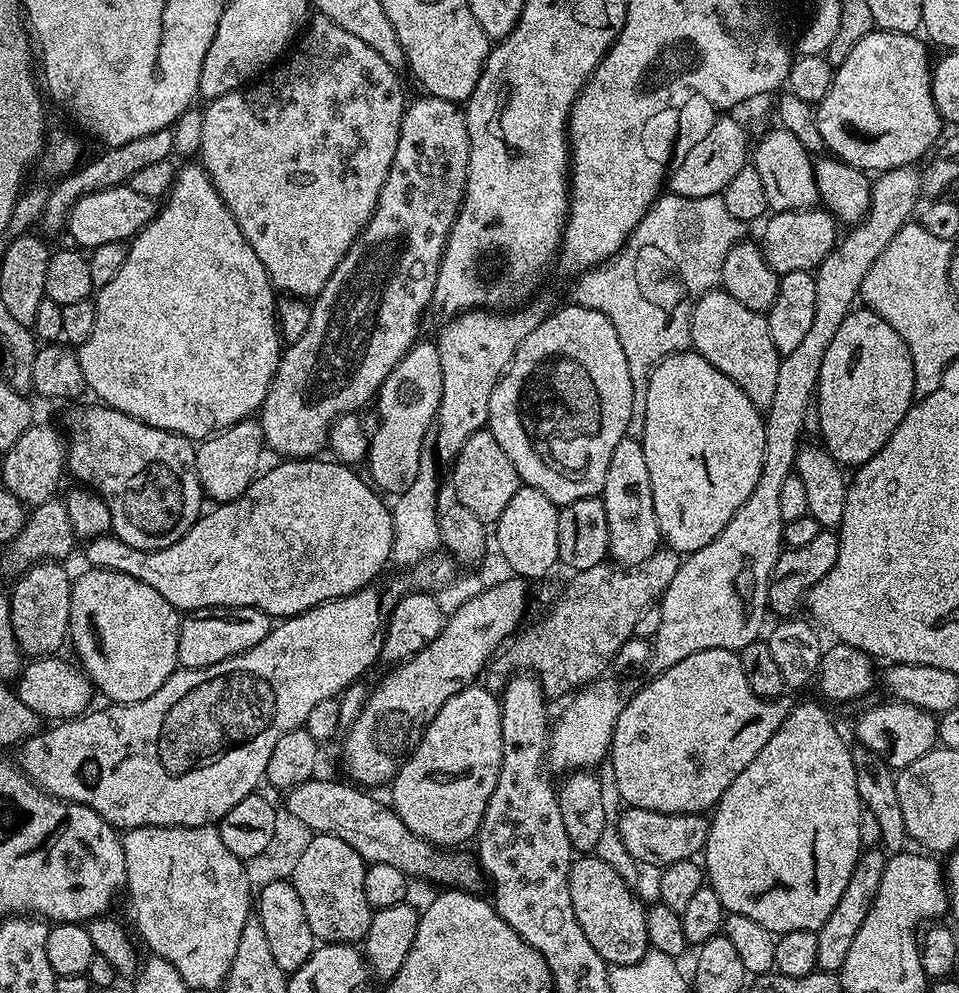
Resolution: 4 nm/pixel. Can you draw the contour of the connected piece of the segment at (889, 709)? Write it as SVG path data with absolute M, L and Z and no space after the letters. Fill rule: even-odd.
M891 703L862 713L856 724L856 736L863 747L878 754L892 769L899 770L910 766L910 762L918 762L922 754L937 747L938 720L933 713L913 704Z

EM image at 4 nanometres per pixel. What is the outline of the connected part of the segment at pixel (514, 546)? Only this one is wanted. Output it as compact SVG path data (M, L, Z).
M521 486L510 498L506 510L494 522L494 544L500 547L500 556L508 563L509 573L535 582L552 567L557 567L558 554L558 514L560 508L542 490Z

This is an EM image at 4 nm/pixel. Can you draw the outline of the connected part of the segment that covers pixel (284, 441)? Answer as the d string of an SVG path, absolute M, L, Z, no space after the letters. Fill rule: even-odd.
M420 94L404 110L398 150L390 162L382 194L368 225L338 262L326 286L311 301L312 313L306 334L283 349L276 376L258 413L265 445L280 458L303 460L325 451L328 431L339 416L356 412L379 393L382 382L417 343L420 319L432 304L440 260L448 231L464 202L464 187L470 162L470 134L465 109L455 100Z

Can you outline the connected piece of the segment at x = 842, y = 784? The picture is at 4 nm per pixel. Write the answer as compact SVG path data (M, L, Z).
M800 704L789 711L788 717L778 726L774 738L762 746L758 758L730 782L726 794L717 802L710 816L708 826L708 840L704 844L702 853L702 867L706 873L707 883L718 894L725 913L742 914L746 918L754 918L754 922L766 926L774 934L789 932L790 930L810 930L816 932L830 914L834 914L834 906L838 906L838 898L842 898L842 890L846 890L846 882L850 882L850 874L858 862L862 845L859 840L859 822L862 813L860 795L856 785L854 774L854 762L852 761L852 748L850 744L840 737L834 721L828 717L828 712L820 704Z

